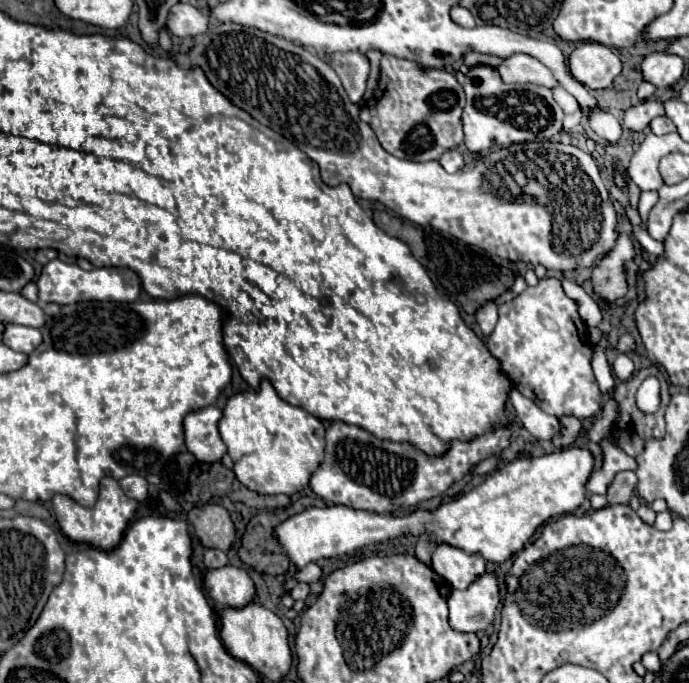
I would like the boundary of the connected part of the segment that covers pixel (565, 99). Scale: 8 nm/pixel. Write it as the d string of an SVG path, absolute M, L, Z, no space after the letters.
M554 88L554 98L560 104L560 108L564 110L564 114L574 114L578 110L576 98L572 98L572 94L568 94L564 88Z

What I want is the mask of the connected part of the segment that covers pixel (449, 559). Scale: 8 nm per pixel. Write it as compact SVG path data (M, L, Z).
M440 542L438 548L432 552L432 568L452 588L464 590L476 576L486 570L486 560L482 558L482 554L466 554L456 546Z

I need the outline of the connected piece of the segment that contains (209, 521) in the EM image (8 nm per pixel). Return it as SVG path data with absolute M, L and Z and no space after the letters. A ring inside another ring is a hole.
M220 504L194 506L188 512L188 520L194 526L194 534L206 548L228 550L234 542L234 524L230 514Z

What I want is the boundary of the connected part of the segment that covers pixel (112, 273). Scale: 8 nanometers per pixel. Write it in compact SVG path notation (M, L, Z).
M50 260L40 278L36 280L40 302L56 302L56 304L72 304L84 300L112 300L112 302L134 302L138 300L142 286L140 278L130 268L94 268L90 272L82 270L78 264L68 264L62 260Z

